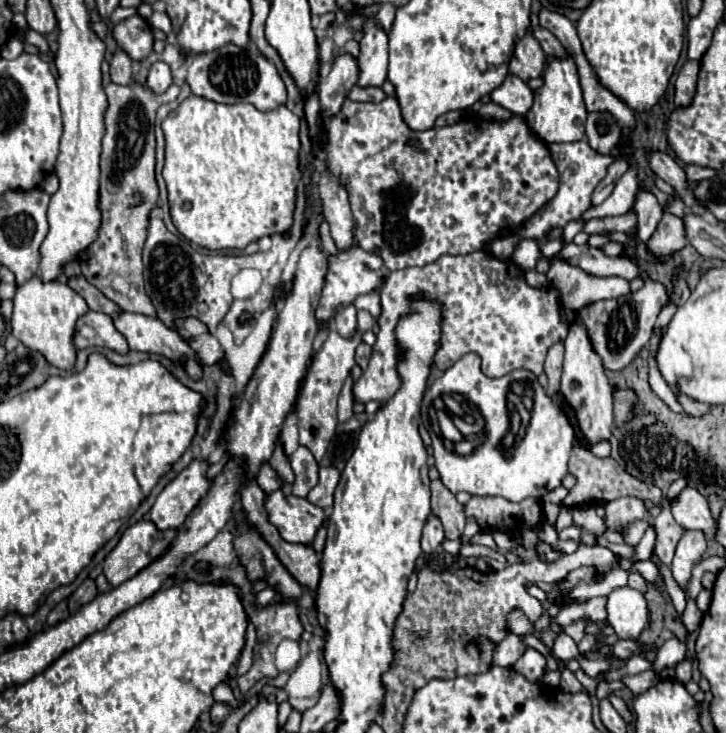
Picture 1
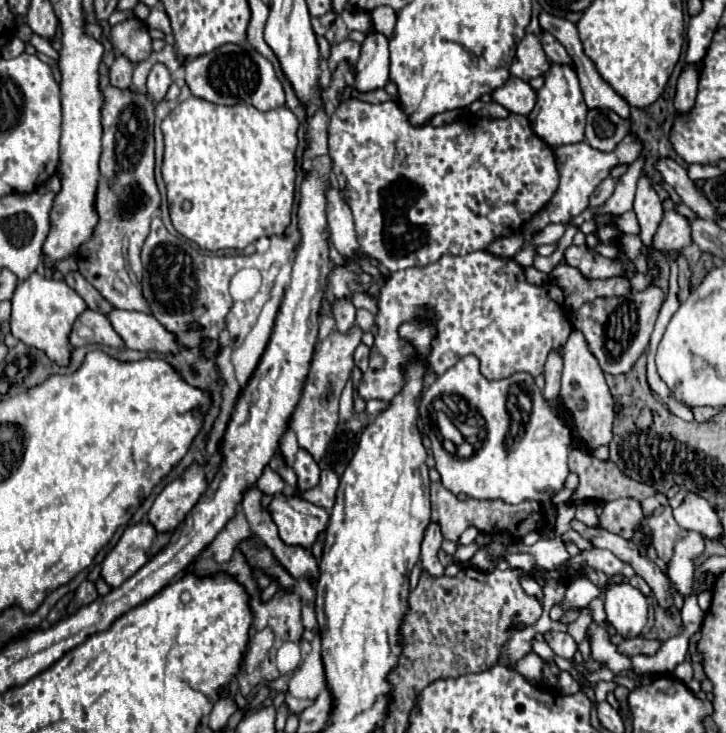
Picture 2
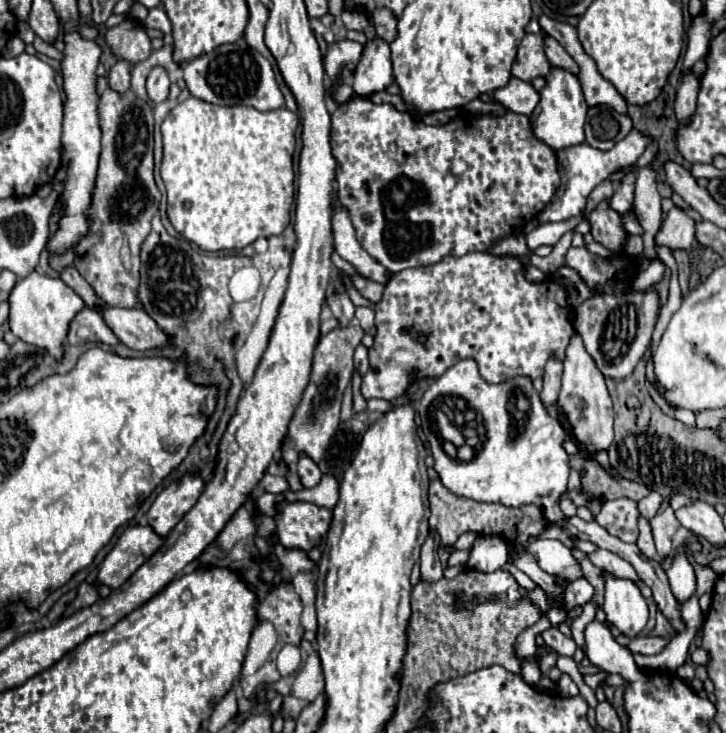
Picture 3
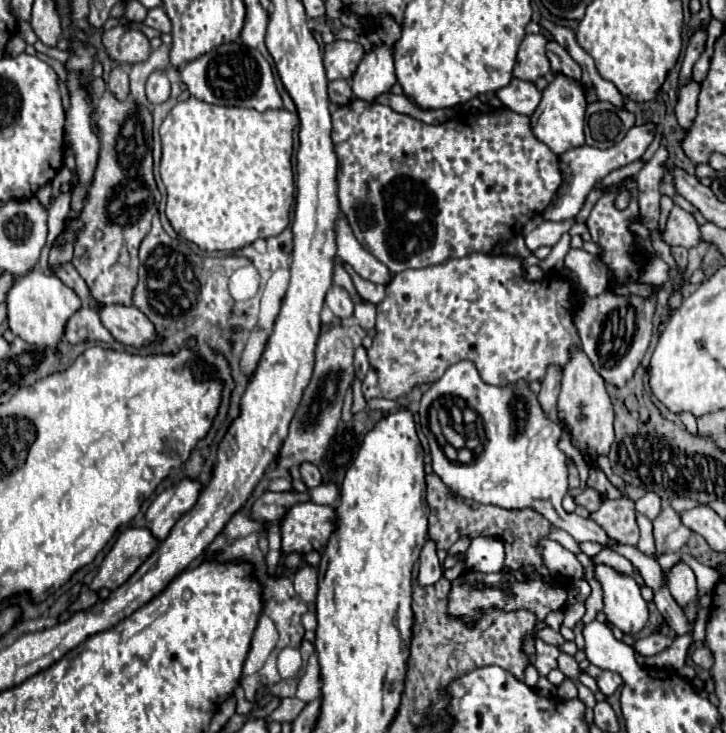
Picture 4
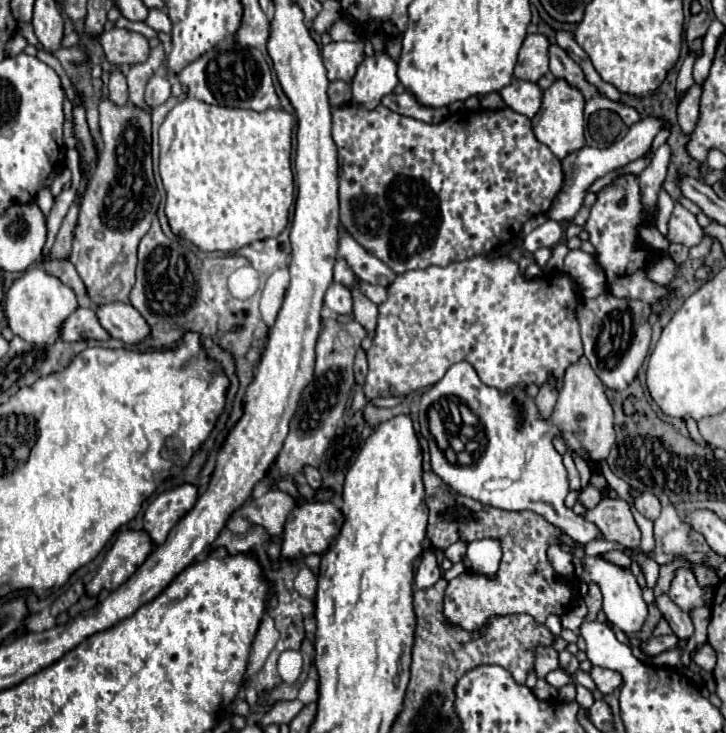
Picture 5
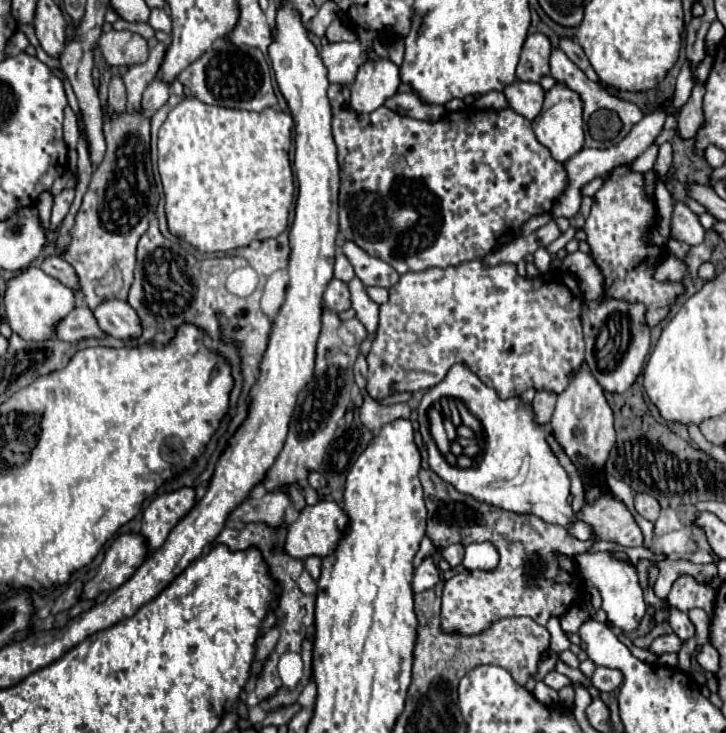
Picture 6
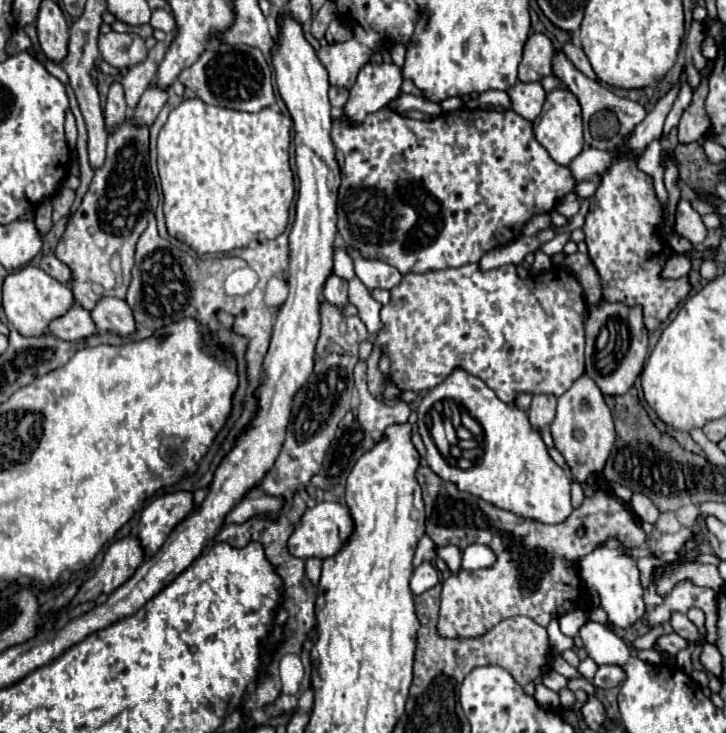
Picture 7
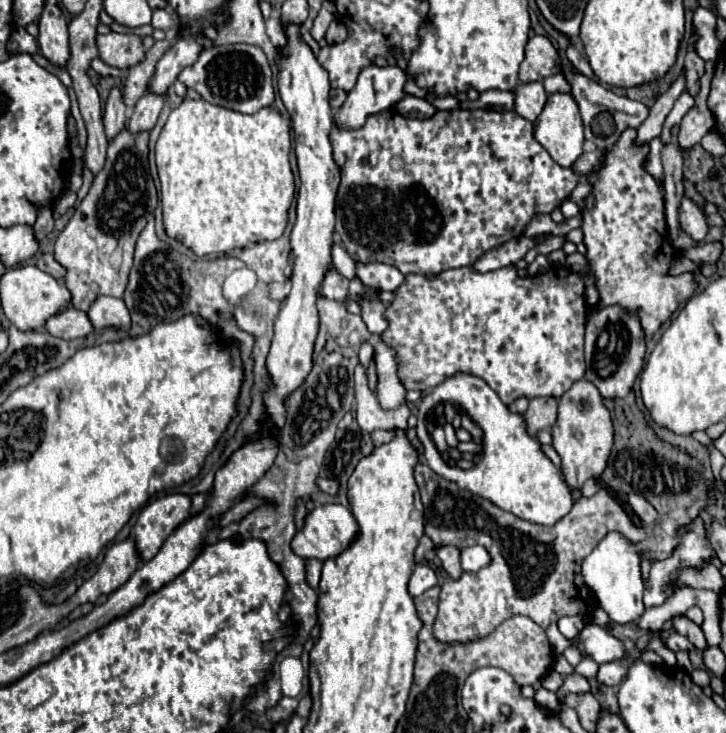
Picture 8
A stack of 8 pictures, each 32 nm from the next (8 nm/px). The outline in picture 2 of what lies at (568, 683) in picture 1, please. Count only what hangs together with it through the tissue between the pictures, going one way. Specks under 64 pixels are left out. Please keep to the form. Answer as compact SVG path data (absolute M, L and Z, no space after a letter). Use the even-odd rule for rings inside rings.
M560 672L560 682L558 682L560 692L564 694L576 694L580 690L580 684L576 682L576 678L570 672Z

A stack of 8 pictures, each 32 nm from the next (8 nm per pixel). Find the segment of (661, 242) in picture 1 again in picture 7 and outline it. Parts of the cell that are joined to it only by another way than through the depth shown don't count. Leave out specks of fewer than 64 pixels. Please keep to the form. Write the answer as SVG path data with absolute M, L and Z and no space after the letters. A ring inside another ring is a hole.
M680 200L674 214L674 232L692 244L700 244L706 238L706 228L702 224L702 218L696 210L692 210L688 200Z

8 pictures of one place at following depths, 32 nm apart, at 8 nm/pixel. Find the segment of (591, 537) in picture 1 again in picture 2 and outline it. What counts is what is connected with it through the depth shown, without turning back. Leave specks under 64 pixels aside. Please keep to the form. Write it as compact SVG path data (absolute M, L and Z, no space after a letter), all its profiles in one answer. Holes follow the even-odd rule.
M576 506L576 516L574 516L574 518L576 518L578 522L590 526L590 528L600 526L600 520L598 520L598 516L596 516L596 512L594 512L592 506Z

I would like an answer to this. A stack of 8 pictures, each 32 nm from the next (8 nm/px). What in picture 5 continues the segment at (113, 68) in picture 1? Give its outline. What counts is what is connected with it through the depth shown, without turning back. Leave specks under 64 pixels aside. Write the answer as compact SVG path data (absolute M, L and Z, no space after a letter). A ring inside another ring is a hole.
M116 68L110 74L108 90L110 90L110 98L116 104L126 104L126 100L128 100L128 84L126 84L126 76L124 76L124 72L120 68Z

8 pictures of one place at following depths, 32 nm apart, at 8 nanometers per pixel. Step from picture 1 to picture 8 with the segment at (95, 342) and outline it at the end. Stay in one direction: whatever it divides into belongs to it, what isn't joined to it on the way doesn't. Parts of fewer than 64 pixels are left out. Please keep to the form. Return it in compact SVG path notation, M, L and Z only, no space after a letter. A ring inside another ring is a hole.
M66 308L62 314L56 314L46 322L46 330L62 340L76 340L94 332L94 326L86 312L78 308Z

